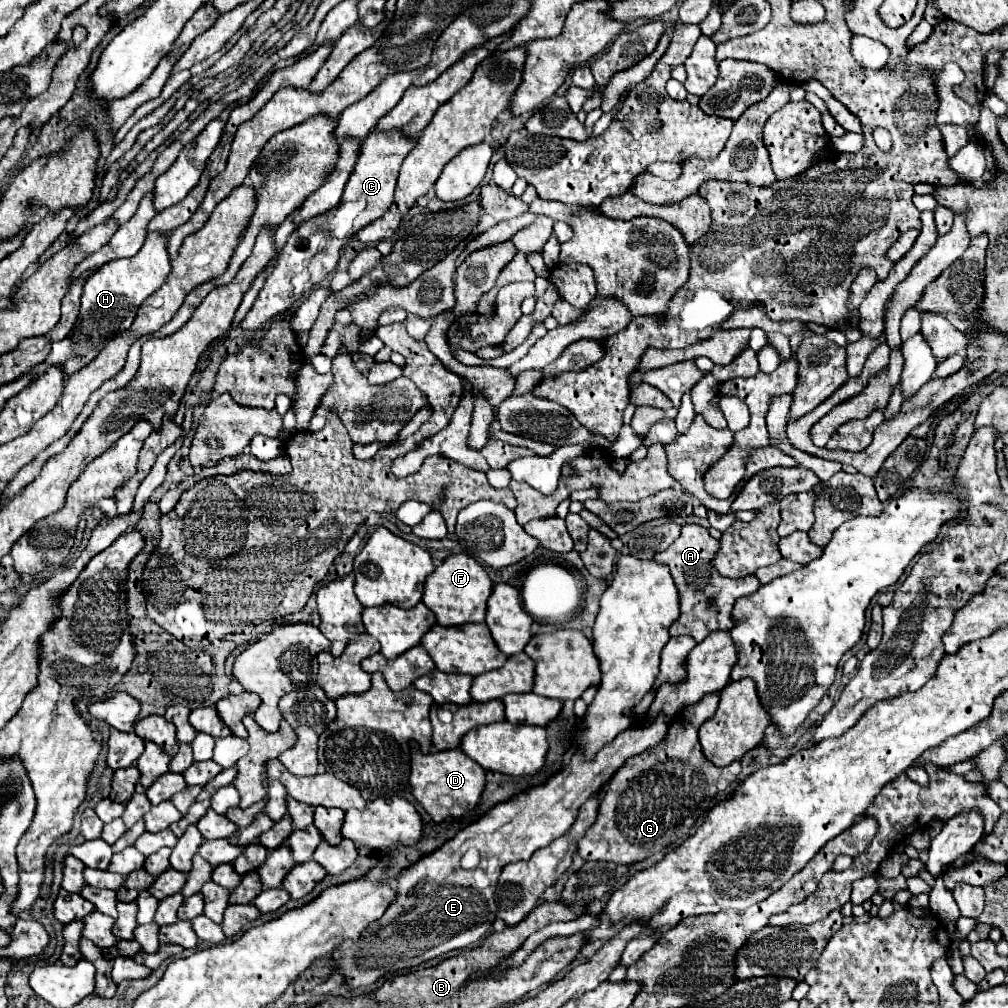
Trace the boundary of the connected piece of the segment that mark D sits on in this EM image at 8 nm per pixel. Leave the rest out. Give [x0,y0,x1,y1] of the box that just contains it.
[410,748,484,822]

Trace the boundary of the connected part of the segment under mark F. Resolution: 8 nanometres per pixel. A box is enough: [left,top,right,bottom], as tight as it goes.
[422,554,492,626]

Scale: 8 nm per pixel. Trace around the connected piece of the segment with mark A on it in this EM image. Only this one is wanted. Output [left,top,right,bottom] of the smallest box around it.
[654,524,760,642]

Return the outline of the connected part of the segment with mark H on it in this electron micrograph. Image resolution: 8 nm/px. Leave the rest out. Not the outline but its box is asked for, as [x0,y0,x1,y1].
[30,232,170,376]

